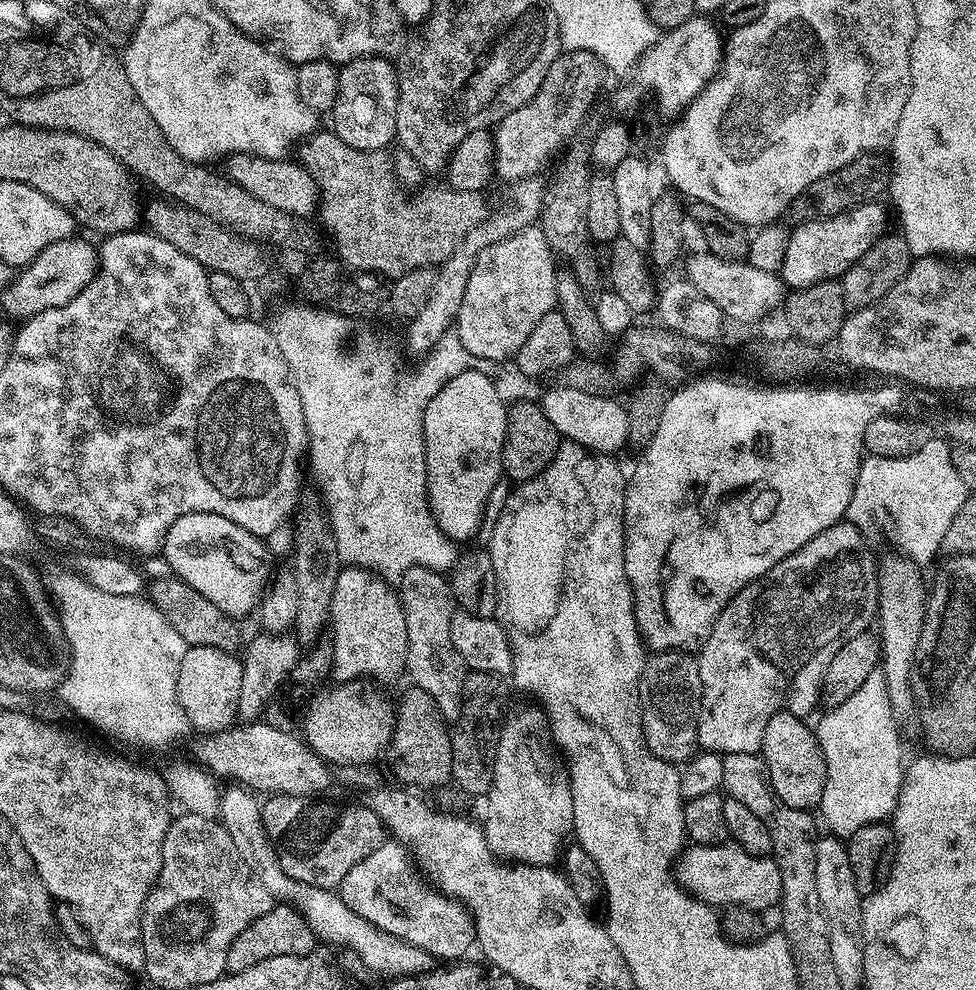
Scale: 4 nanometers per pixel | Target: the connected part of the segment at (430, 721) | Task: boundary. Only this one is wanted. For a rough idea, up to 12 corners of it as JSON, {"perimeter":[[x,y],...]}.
{"perimeter":[[409,687],[387,759],[399,783],[452,780],[452,734],[434,698]]}

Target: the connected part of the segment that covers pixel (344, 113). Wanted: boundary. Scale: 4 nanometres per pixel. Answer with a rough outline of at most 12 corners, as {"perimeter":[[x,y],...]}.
{"perimeter":[[381,56],[338,71],[331,131],[382,152],[396,140],[398,78]]}

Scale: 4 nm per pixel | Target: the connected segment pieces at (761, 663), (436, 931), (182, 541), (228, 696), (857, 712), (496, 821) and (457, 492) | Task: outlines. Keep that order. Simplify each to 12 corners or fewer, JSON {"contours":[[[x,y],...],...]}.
{"contours":[[[850,522],[747,584],[698,652],[696,743],[759,753],[878,616]],[[386,842],[338,894],[378,930],[437,961],[476,944],[467,908]],[[222,514],[180,516],[162,554],[233,618],[270,583],[267,543]],[[189,647],[178,674],[189,725],[212,735],[238,716],[242,662]],[[877,670],[815,725],[833,836],[895,813],[906,759]],[[549,714],[500,725],[482,827],[497,856],[552,866],[572,832]],[[475,370],[426,406],[428,501],[458,542],[501,483],[509,405]]]}

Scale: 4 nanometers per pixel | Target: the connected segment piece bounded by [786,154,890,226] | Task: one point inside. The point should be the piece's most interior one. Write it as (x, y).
(860, 182)

